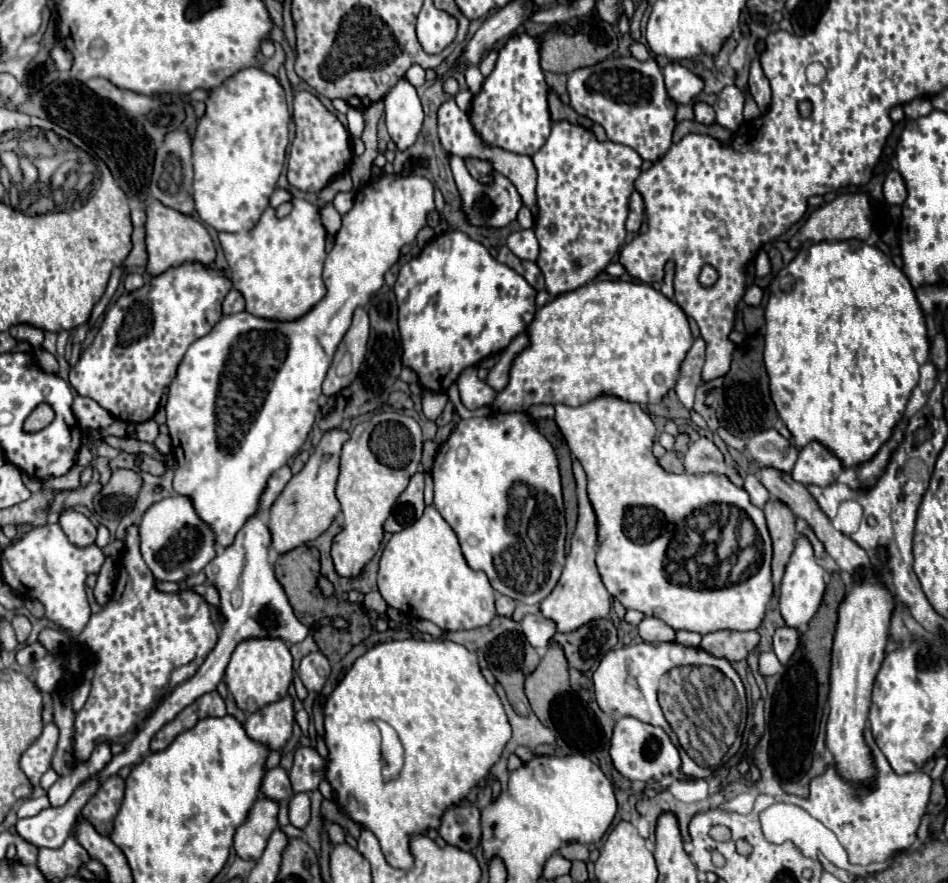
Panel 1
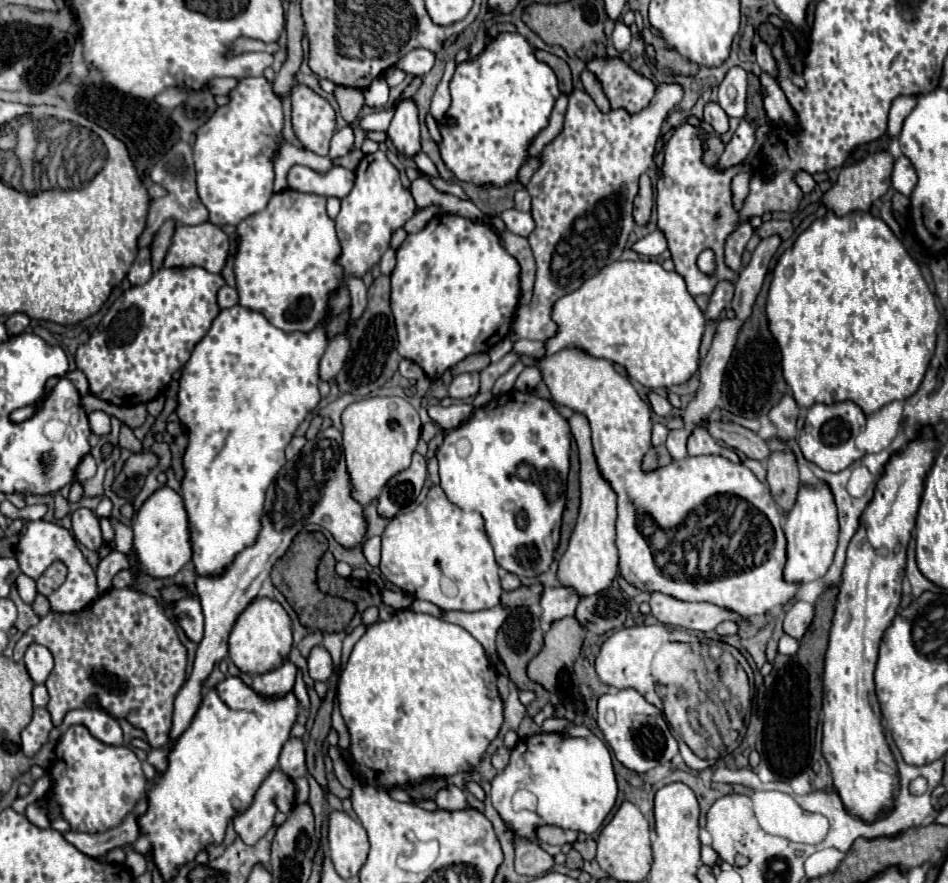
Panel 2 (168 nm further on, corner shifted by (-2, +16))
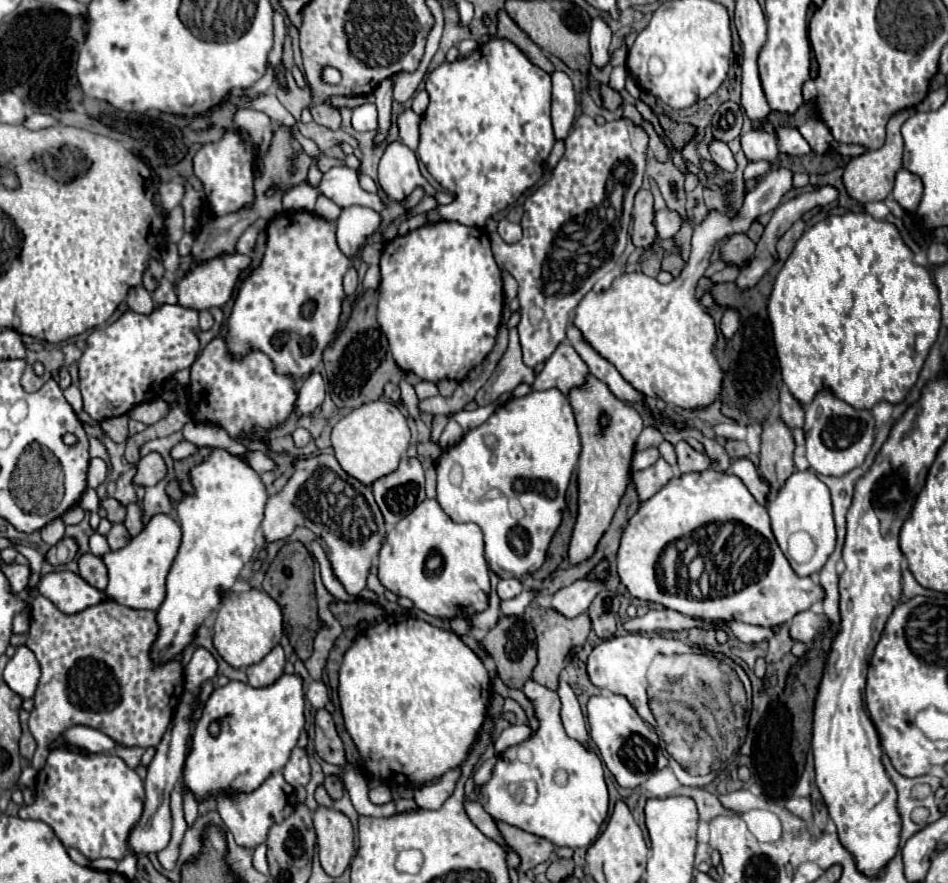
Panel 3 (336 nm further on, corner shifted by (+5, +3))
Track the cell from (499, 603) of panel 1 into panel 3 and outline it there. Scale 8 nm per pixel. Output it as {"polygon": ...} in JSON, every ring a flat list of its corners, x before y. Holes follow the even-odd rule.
{"polygon":[[500,579,496,593,500,599,514,599,516,595,520,595,522,591,522,583,518,579]]}

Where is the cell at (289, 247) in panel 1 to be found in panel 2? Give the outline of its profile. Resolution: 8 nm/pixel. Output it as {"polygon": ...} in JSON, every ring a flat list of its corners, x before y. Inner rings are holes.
{"polygon":[[297,190,275,192,267,208,255,216,249,216,237,224,237,254,235,254,235,280,239,292,239,304,261,312,271,324,281,330,309,332,321,322,327,308,327,296,341,284,341,268,337,266,339,240,335,236,335,224,325,212,325,196,305,194]]}

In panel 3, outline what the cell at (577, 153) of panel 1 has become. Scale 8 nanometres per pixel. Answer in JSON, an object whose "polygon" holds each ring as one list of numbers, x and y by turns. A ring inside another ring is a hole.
{"polygon":[[580,115,566,137,566,153,560,163,554,167,550,179,538,187,524,201,524,217,522,229,524,237,518,243,504,243,497,232,489,234,494,257,498,267,506,269,518,283,518,299,522,307,522,321,518,325,520,343,524,353,524,363,528,367,536,367,544,363,554,349,566,339,566,325,574,315,574,307,582,301,582,297,594,289,596,281,600,281,608,271,614,269,616,259,626,249,628,225,634,195,642,185,644,169,646,169,646,147,648,135,642,127,636,127,628,119,610,121,604,125,596,125,596,121,588,115],[620,195,622,209,612,209,614,221,608,221,608,197]]}

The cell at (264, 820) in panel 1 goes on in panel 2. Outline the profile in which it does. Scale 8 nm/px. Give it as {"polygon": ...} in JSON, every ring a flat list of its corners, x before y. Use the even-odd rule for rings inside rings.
{"polygon":[[273,770,259,786,253,804,247,812,233,818,235,832,245,844,257,844,273,826,273,818,279,810,291,810,295,806,295,786,283,772]]}

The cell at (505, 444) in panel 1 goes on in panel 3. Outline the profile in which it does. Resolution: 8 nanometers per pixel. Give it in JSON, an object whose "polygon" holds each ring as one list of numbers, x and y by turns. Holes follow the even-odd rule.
{"polygon":[[560,389,530,391,524,397,510,399,508,403,500,405,486,423,468,431,454,447,442,451,440,459,436,461,438,503,452,521,472,521,482,529,486,537,486,561,500,579,514,577,524,581,530,573,542,567,550,539,560,527,562,509,566,507,566,489,572,471,578,465,578,455,580,437,568,395],[494,489,500,491,498,497,492,497],[512,499,518,499,524,509,524,517,516,519,512,515]]}

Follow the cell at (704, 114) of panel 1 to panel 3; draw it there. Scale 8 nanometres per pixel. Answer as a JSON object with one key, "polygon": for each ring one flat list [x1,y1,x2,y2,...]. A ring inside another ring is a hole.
{"polygon":[[712,141,712,143,710,143,710,153,712,153,714,163,716,163,722,171,728,171,728,173,734,173,734,171,736,171,736,161,734,161,734,155,732,155,732,151,728,149,728,145,724,145,722,141]]}

